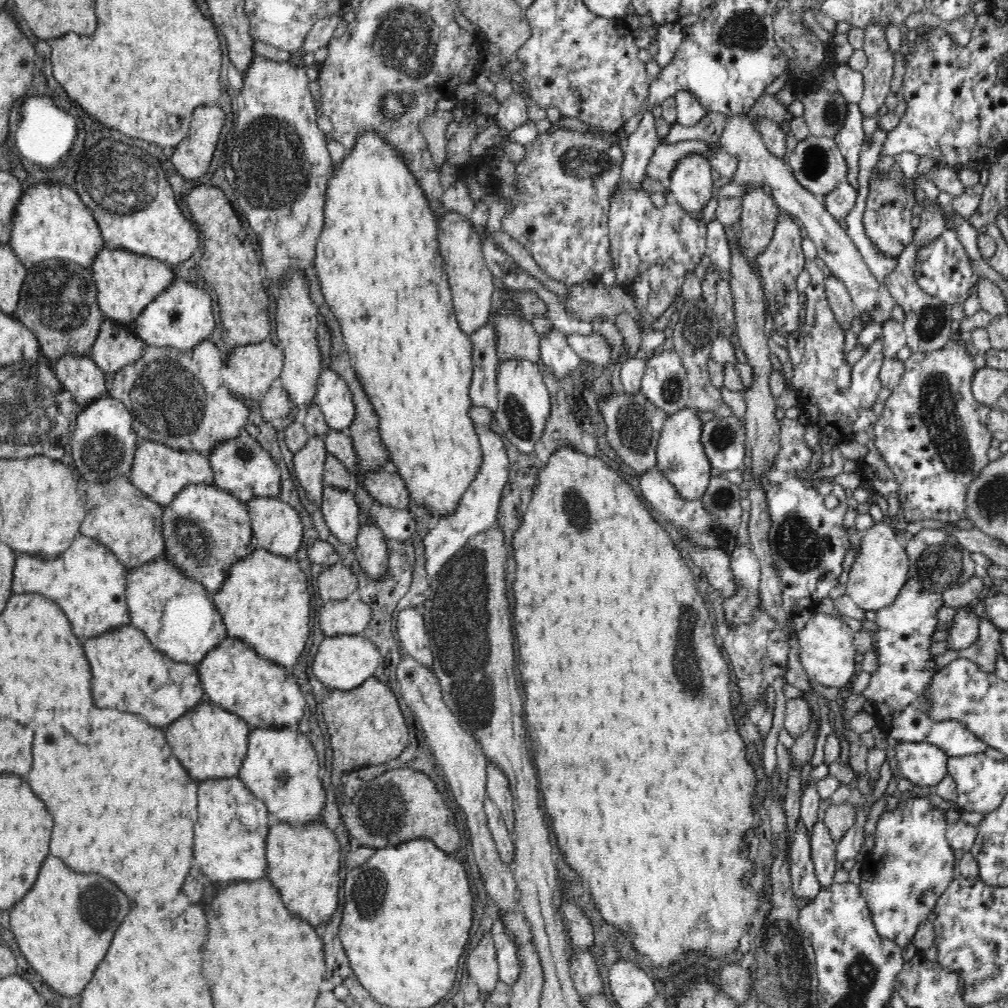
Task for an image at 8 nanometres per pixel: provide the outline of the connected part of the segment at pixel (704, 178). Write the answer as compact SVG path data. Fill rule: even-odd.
M693 154L686 155L675 166L671 178L666 183L671 200L677 202L694 219L702 219L702 210L708 204L714 190L710 170L712 166L706 157Z

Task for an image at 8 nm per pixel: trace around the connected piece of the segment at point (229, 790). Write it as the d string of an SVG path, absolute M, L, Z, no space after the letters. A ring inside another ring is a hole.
M237 776L230 778L222 778L222 780L209 780L197 782L197 821L194 826L194 860L198 864L198 868L214 882L234 882L234 881L258 881L266 877L266 835L269 833L269 825L273 823L266 805L263 800L256 798L244 782Z

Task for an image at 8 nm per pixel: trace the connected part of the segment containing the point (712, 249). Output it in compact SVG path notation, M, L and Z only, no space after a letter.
M718 220L707 223L706 249L705 256L710 259L718 270L730 271L730 239L727 238L726 227Z

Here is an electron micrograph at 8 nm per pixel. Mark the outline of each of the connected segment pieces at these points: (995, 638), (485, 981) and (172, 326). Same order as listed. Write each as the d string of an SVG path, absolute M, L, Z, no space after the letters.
M984 617L979 623L978 640L972 646L968 646L966 650L949 650L944 655L938 655L935 658L935 664L941 669L954 659L967 658L970 662L977 663L983 671L995 673L1000 652L1000 629Z
M485 931L477 946L468 954L468 972L479 990L492 992L499 980L499 964L491 931Z
M176 279L173 285L154 298L145 307L141 315L132 323L132 330L145 342L152 346L168 346L172 349L189 352L201 340L209 339L216 326L212 314L210 295L182 279Z

